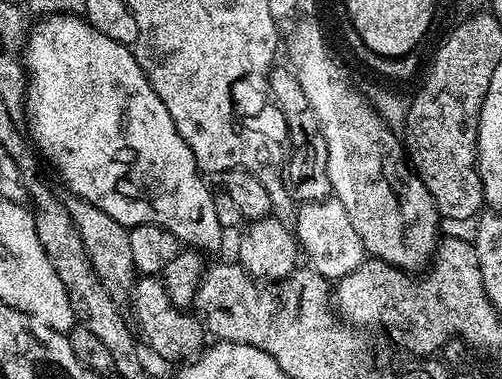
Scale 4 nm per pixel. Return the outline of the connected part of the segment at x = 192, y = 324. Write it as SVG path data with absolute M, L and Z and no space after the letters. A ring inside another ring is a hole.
M144 275L136 282L130 298L130 310L136 316L135 324L138 326L138 333L141 338L161 357L164 361L183 362L185 359L192 359L205 348L206 330L199 316L177 308L168 300L168 292L164 290L163 280L152 275Z

